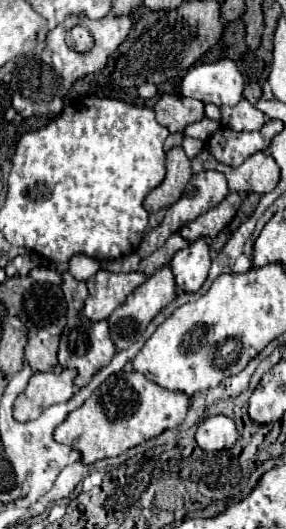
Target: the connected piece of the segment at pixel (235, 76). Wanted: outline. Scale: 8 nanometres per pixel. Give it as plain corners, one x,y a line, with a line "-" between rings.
231,59
201,63
183,77
181,95
217,107
237,105
243,99
243,77

